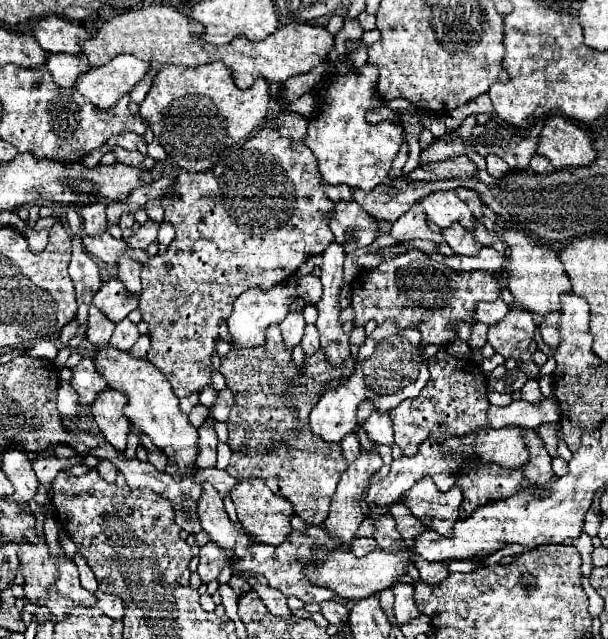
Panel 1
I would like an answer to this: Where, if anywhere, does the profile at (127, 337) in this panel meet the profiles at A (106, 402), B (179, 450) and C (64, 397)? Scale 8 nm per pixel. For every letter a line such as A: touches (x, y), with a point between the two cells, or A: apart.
A: apart
B: touches (117, 347)
C: apart

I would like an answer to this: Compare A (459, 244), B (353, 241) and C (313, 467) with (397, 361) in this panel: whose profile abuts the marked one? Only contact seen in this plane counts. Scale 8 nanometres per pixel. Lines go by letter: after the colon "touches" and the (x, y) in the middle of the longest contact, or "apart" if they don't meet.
A: apart
B: apart
C: touches (309, 423)

